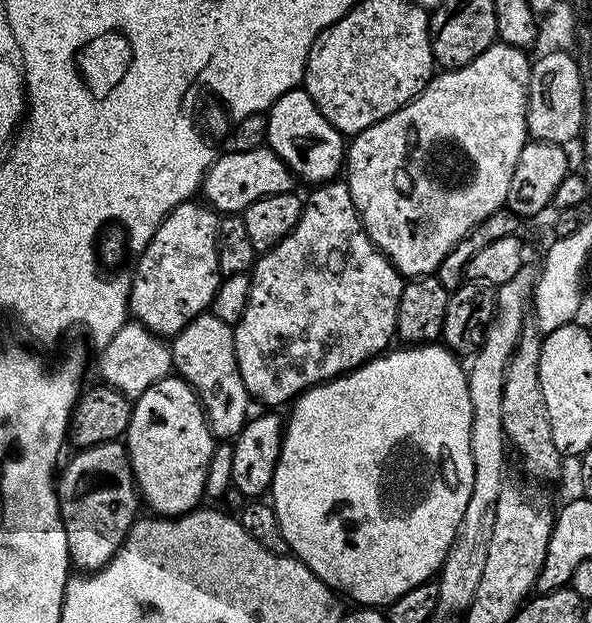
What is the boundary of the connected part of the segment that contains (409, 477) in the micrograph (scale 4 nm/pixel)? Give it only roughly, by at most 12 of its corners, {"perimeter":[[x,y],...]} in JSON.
{"perimeter":[[439,343],[313,385],[269,490],[294,560],[386,607],[473,492]]}

